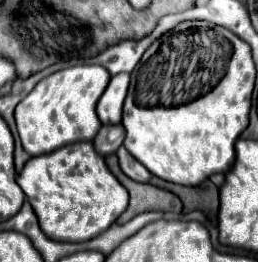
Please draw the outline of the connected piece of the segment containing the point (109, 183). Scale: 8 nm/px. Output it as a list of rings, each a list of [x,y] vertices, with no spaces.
[[[91,141],[71,143],[47,155],[31,157],[17,177],[19,187],[27,195],[43,233],[55,241],[89,241],[107,231],[127,209],[129,193],[95,153]]]

